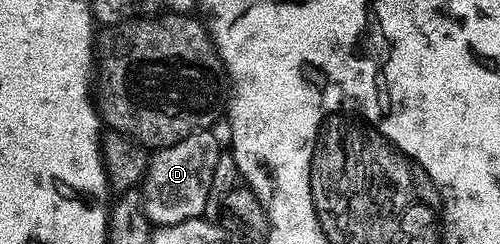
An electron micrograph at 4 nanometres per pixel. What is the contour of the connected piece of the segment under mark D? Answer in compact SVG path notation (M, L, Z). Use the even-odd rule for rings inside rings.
M211 129L194 132L170 147L159 149L149 159L140 191L145 216L151 225L176 225L182 221L199 219L203 215L216 162L222 151L215 134Z

